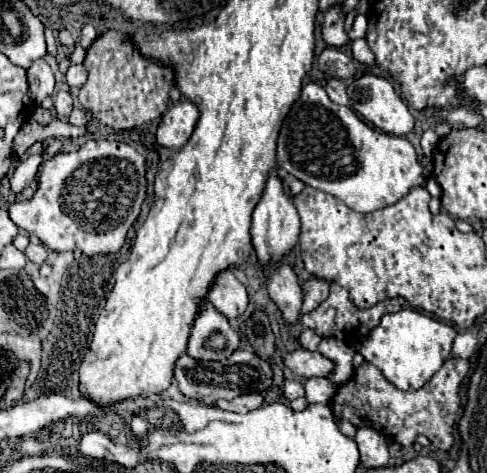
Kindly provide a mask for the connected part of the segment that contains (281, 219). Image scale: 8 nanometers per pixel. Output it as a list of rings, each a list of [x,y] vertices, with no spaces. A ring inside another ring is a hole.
[[[276,168],[268,174],[262,198],[260,198],[260,202],[254,208],[252,230],[250,232],[252,232],[252,242],[254,242],[254,248],[256,248],[260,264],[266,264],[270,260],[280,260],[298,242],[300,218],[298,218],[298,212],[296,212],[290,196],[286,196],[286,192],[282,188],[282,180],[278,178]]]

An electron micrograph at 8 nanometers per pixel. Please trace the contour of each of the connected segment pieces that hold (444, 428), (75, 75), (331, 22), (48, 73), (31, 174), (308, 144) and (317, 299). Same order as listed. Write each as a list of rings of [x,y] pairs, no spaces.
[[[448,358],[444,366],[414,392],[404,392],[388,382],[382,372],[364,362],[354,376],[338,388],[330,406],[338,418],[346,418],[356,426],[370,426],[382,434],[388,434],[402,446],[412,446],[418,434],[424,434],[436,448],[448,450],[454,442],[452,430],[460,412],[460,382],[468,372],[468,360]]]
[[[72,64],[66,71],[66,82],[72,88],[82,88],[86,78],[88,78],[88,72],[86,72],[84,64]]]
[[[334,6],[332,10],[328,10],[324,14],[324,22],[322,22],[322,38],[328,46],[334,48],[342,48],[350,42],[348,34],[344,32],[344,16],[342,16],[342,6]]]
[[[36,60],[28,68],[28,84],[30,84],[30,94],[36,104],[40,104],[44,98],[54,94],[54,74],[46,60]]]
[[[32,152],[32,154],[28,154],[28,158],[24,158],[20,162],[20,166],[16,168],[14,176],[10,178],[10,186],[12,186],[14,192],[22,192],[36,178],[36,172],[44,162],[42,156],[44,156],[42,152]]]
[[[310,82],[302,88],[300,98],[292,104],[280,136],[278,136],[278,166],[284,168],[288,174],[296,176],[304,184],[328,192],[342,200],[348,208],[356,212],[374,212],[386,206],[396,204],[402,196],[406,196],[412,188],[422,186],[432,176],[432,160],[428,166],[422,166],[422,160],[416,156],[414,146],[402,136],[390,136],[378,132],[376,128],[368,126],[362,118],[358,118],[348,106],[334,104],[322,86]]]
[[[310,278],[302,284],[304,288],[304,306],[302,306],[302,314],[306,312],[312,312],[322,300],[328,298],[328,288],[330,284],[326,280],[320,280],[320,278]]]

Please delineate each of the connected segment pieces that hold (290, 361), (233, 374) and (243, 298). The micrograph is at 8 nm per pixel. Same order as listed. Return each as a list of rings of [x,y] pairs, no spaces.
[[[294,350],[284,358],[284,366],[300,378],[330,378],[334,372],[334,362],[322,356],[320,352]]]
[[[236,350],[232,352],[230,360],[226,358],[214,362],[194,360],[184,354],[174,364],[174,380],[178,382],[178,388],[186,398],[198,400],[202,404],[214,404],[220,398],[230,400],[248,392],[268,392],[272,388],[272,370],[264,360],[260,360],[254,352],[248,350]]]
[[[230,268],[218,272],[212,280],[212,288],[208,290],[206,298],[214,308],[218,308],[226,318],[238,318],[246,312],[248,306],[248,292],[242,282],[238,282]]]

